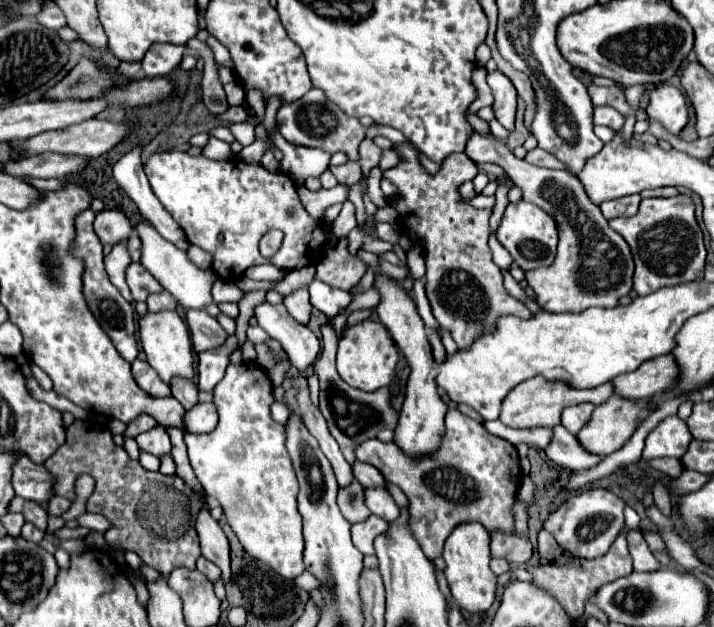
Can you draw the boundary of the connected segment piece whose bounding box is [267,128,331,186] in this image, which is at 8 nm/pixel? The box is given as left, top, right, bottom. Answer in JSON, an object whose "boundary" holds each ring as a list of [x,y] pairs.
{"boundary":[[[279,128],[267,132],[267,138],[283,154],[283,172],[289,174],[297,186],[305,184],[307,178],[319,178],[319,174],[323,174],[329,168],[331,154],[325,150],[291,144],[281,136]]]}

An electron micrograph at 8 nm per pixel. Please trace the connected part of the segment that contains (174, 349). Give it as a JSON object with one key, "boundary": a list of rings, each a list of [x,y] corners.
{"boundary":[[[161,310],[159,314],[147,312],[145,316],[139,316],[139,340],[143,346],[143,352],[147,354],[147,362],[151,368],[157,370],[157,374],[169,384],[173,376],[181,378],[193,378],[193,356],[191,356],[191,340],[189,330],[183,322],[183,318],[175,310]]]}

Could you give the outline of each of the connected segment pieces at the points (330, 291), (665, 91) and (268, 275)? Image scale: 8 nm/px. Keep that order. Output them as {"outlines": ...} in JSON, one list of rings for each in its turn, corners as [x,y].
{"outlines":[[[[316,278],[309,285],[308,291],[312,306],[320,311],[323,310],[329,318],[335,318],[335,314],[339,314],[339,310],[349,306],[349,302],[351,302],[349,292],[337,290]]],[[[661,84],[661,88],[657,88],[649,94],[647,114],[651,120],[661,122],[675,136],[685,128],[685,124],[689,120],[685,98],[671,84]]],[[[261,264],[245,270],[245,276],[251,280],[283,280],[283,270],[273,264]]]]}

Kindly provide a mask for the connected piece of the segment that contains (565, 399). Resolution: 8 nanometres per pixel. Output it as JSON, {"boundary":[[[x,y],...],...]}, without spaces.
{"boundary":[[[531,378],[515,386],[503,406],[499,420],[511,428],[535,428],[535,426],[557,426],[561,410],[567,406],[575,406],[581,402],[591,402],[599,406],[601,402],[607,402],[609,396],[613,396],[613,384],[605,382],[605,386],[597,386],[593,390],[573,390],[573,386],[565,386],[565,382],[545,382],[545,378]]]}

